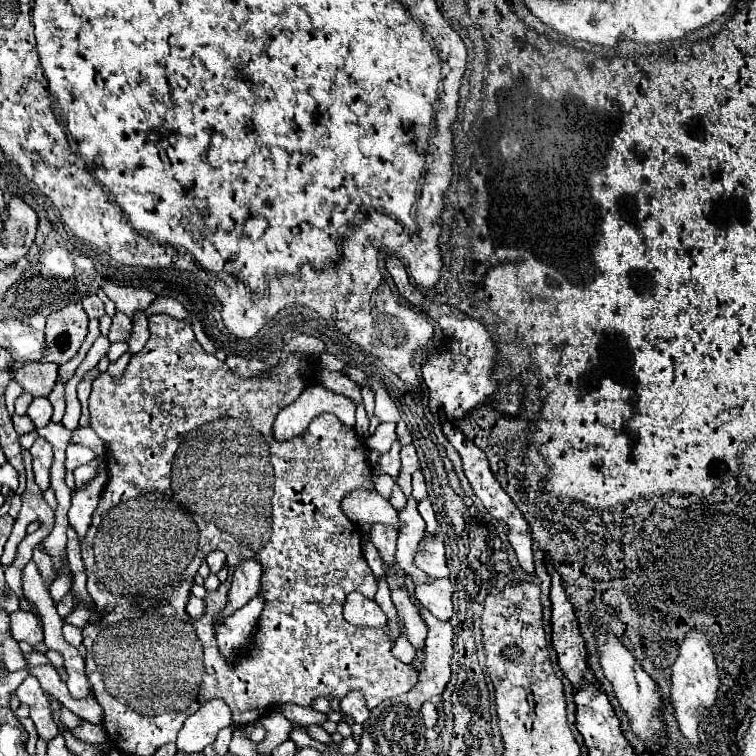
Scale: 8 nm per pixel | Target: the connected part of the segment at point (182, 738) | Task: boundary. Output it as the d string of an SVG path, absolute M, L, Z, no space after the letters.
M212 699L184 721L184 727L178 733L176 747L182 753L202 751L216 739L218 731L230 725L232 725L230 707L220 699Z

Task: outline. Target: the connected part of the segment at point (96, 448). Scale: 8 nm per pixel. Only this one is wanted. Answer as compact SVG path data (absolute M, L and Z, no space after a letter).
M78 427L72 435L72 443L82 443L82 445L90 447L96 453L96 457L104 457L104 453L106 453L104 441L90 427Z

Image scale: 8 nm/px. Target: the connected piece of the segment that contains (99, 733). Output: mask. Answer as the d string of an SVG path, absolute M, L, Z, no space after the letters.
M83 721L80 727L70 729L74 737L86 743L105 743L108 741L108 735L101 724L93 725L87 721Z

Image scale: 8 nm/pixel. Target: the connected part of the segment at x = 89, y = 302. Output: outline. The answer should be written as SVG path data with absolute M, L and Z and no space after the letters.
M88 295L82 299L84 303L84 311L88 313L90 319L98 319L104 315L104 303L98 299L98 295Z

